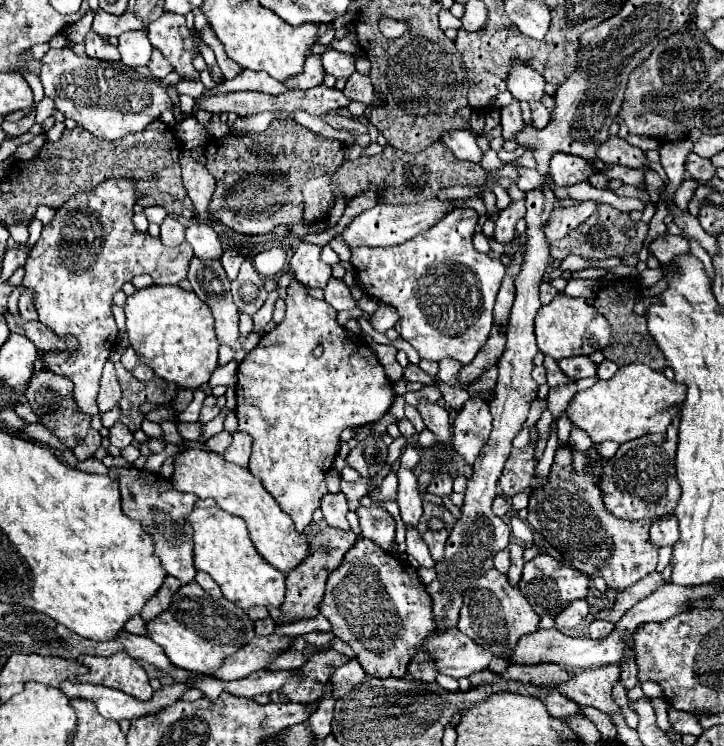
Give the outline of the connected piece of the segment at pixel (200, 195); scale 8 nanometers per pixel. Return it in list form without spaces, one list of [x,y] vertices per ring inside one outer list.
[[[184,152],[180,158],[180,166],[182,166],[182,180],[184,180],[184,188],[188,190],[188,196],[194,204],[194,212],[200,220],[208,220],[210,218],[210,198],[214,194],[216,188],[216,180],[214,176],[206,170],[204,164],[200,164],[198,160],[194,160],[190,156],[190,152]]]

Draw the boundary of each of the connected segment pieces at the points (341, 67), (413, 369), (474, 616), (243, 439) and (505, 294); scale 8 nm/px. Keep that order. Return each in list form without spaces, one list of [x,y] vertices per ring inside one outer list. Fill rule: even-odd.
[[[330,50],[330,52],[322,54],[322,62],[324,62],[326,74],[332,74],[334,78],[348,80],[354,74],[354,56],[352,54]]]
[[[408,364],[404,368],[404,378],[410,380],[410,382],[422,382],[422,384],[432,384],[434,382],[432,376],[428,376],[426,372],[422,372],[420,366],[414,366],[414,364]]]
[[[490,568],[486,574],[482,574],[474,588],[468,590],[468,600],[462,602],[458,630],[464,632],[468,638],[472,638],[478,646],[482,646],[488,652],[494,652],[494,656],[500,656],[508,660],[512,656],[510,652],[516,648],[516,642],[524,634],[532,634],[538,630],[540,616],[532,610],[528,600],[520,594],[518,588],[512,588],[504,574],[500,574],[496,568]]]
[[[236,432],[232,444],[228,446],[228,450],[224,452],[224,458],[232,464],[238,466],[248,466],[248,458],[250,458],[250,446],[252,446],[252,438],[244,432]]]
[[[504,276],[498,298],[496,298],[496,306],[494,306],[494,320],[500,324],[508,324],[508,312],[512,308],[514,302],[514,280],[510,276]]]

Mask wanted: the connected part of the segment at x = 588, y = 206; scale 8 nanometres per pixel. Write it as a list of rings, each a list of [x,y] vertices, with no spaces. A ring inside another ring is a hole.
[[[592,200],[580,202],[580,204],[570,206],[570,208],[552,210],[548,222],[544,224],[544,234],[546,234],[548,244],[568,236],[568,232],[572,228],[576,228],[578,224],[582,224],[594,210],[596,210],[596,202],[592,202]]]

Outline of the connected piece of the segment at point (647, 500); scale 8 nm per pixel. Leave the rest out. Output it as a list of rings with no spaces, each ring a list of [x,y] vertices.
[[[680,412],[662,434],[646,434],[622,444],[614,458],[604,464],[604,504],[610,514],[624,520],[654,520],[668,512],[674,512],[680,498],[680,486],[676,480],[674,458],[678,444]]]

